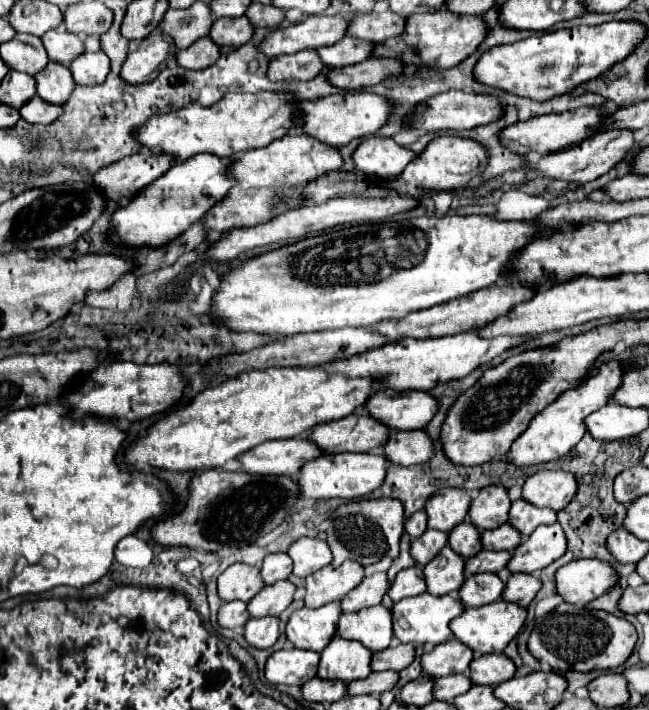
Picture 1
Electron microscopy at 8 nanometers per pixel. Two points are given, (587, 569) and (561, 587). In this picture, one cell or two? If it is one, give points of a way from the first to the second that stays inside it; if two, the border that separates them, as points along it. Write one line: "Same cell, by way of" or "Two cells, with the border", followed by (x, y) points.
Same cell, by way of (574, 576)

